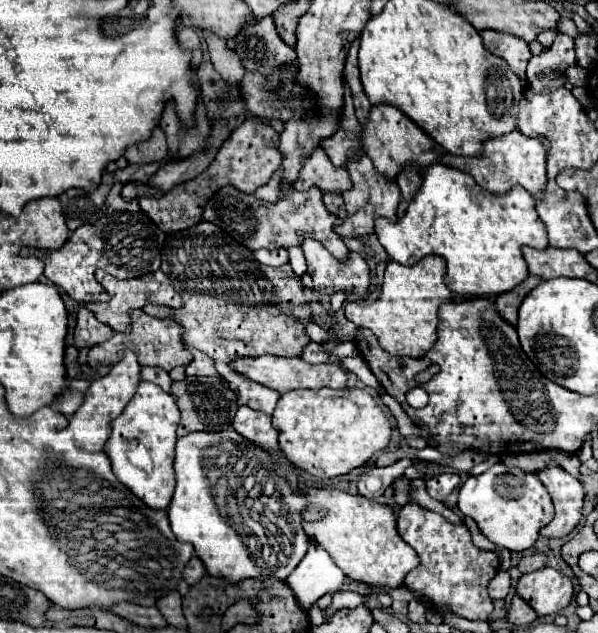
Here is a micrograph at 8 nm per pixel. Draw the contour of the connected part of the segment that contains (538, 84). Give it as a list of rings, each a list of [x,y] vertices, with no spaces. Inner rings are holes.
[[[556,34],[554,44],[542,56],[532,56],[526,68],[528,84],[538,92],[550,92],[566,84],[564,70],[576,62],[574,42],[568,34]]]

